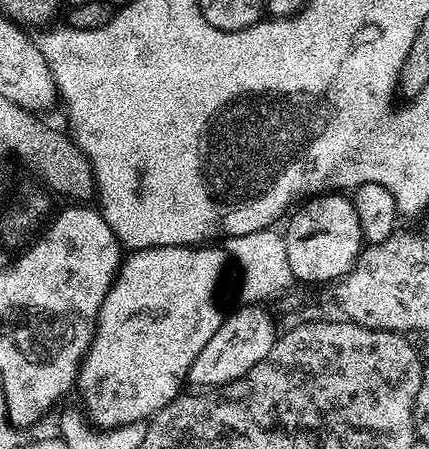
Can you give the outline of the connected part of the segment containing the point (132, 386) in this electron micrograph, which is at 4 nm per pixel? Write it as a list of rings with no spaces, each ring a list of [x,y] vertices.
[[[216,244],[133,250],[119,263],[112,286],[94,315],[96,331],[88,351],[85,354],[83,351],[76,375],[75,389],[80,390],[80,398],[84,401],[82,410],[97,427],[130,425],[151,419],[185,389],[198,352],[206,348],[210,336],[218,332],[226,317],[225,311],[220,311],[220,285],[228,266],[230,270],[230,258],[221,247],[220,251],[212,245]]]

